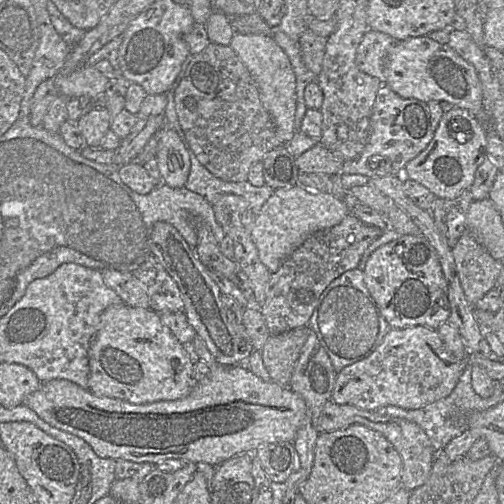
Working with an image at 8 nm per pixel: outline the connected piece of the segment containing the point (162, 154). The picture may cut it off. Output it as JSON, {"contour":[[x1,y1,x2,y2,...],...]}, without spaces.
{"contour":[[167,124,157,132,155,159,162,177,161,183,171,188,185,187,191,167,190,155,181,137]]}

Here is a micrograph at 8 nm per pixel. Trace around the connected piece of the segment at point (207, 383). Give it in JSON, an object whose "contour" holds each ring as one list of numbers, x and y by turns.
{"contour":[[198,336,190,345,184,346,188,347,198,360,210,364,210,372,182,399,132,404,117,398,96,396,89,389,69,380,58,379,42,383,23,404,51,426,83,439,99,457,114,460,124,459,157,465,167,459,181,459,198,467,217,467,234,456,253,454,262,445,294,441,307,412,306,403,300,395,274,381,263,381,253,374,246,364,235,366,218,364]]}

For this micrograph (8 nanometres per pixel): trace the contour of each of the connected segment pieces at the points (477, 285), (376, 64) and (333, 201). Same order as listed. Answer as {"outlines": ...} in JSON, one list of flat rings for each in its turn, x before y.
{"outlines":[[[468,231,461,235,451,250,464,296,474,306,495,288,502,262,493,258]],[[368,29,356,51,356,66,360,71,385,83,385,67,396,41,375,30]],[[298,186,281,188,274,191,256,216,251,237,261,262,274,274,310,235,339,224,348,214,345,201,332,193,315,192]]]}

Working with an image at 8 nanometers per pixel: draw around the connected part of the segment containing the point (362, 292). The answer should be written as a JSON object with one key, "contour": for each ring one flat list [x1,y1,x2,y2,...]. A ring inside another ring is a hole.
{"contour":[[352,269,332,281,317,301,308,323,330,358,334,370,339,373,343,368,368,357,383,341,391,329,371,297,365,283,363,270]]}

